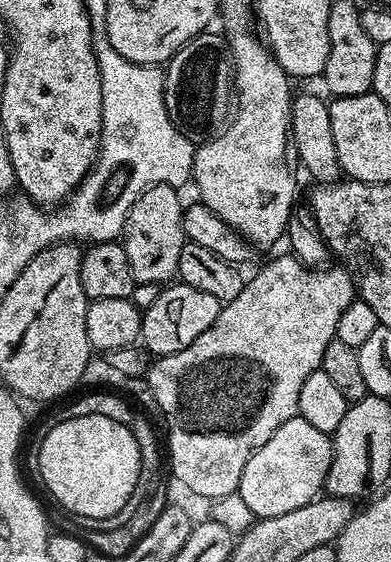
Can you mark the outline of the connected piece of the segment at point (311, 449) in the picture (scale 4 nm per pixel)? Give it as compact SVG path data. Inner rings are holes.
M296 414L284 421L284 425L280 425L280 429L276 429L276 433L272 433L272 437L268 437L252 457L248 457L248 465L244 465L244 473L240 473L236 494L259 520L278 517L308 505L323 494L326 474L333 459L331 436L315 429L310 422L304 421L302 415Z

